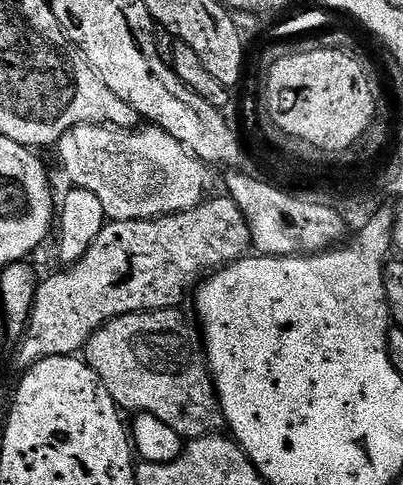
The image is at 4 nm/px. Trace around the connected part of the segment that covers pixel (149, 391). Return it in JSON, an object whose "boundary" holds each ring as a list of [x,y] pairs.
{"boundary":[[[150,309],[143,313],[127,313],[108,321],[84,344],[83,360],[98,374],[106,391],[121,410],[132,409],[133,414],[149,413],[154,419],[162,419],[166,427],[174,427],[185,439],[203,439],[225,428],[224,412],[216,398],[208,358],[202,348],[202,337],[194,331],[194,325],[175,309]]]}

